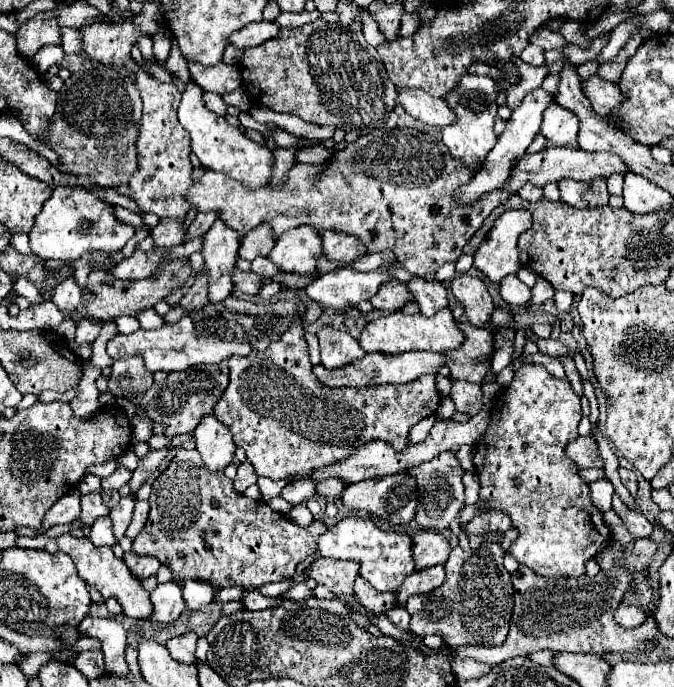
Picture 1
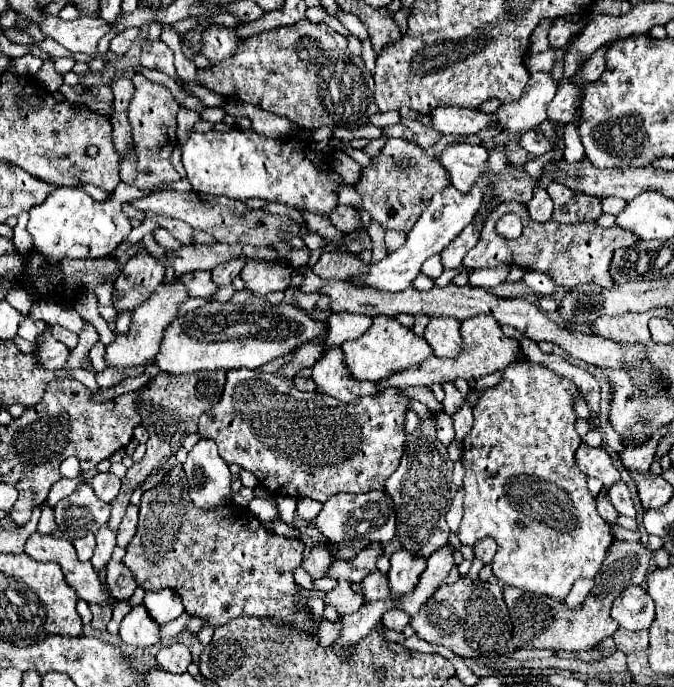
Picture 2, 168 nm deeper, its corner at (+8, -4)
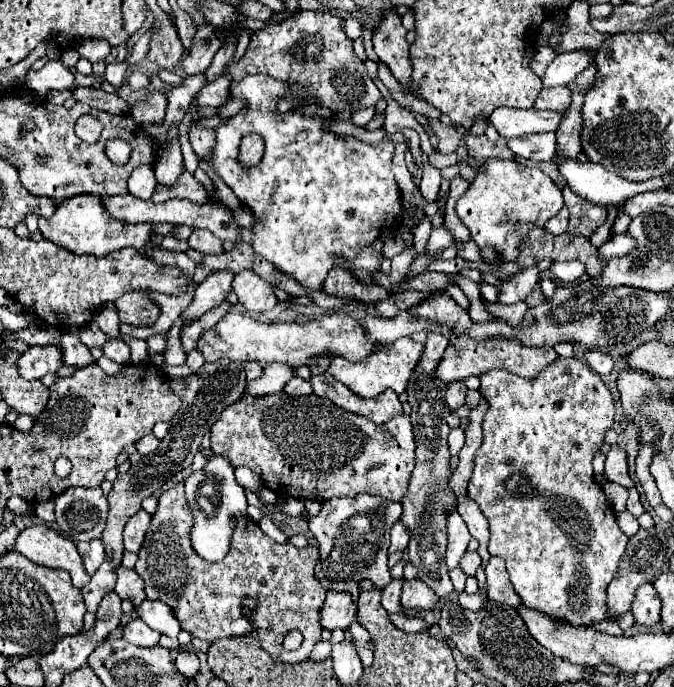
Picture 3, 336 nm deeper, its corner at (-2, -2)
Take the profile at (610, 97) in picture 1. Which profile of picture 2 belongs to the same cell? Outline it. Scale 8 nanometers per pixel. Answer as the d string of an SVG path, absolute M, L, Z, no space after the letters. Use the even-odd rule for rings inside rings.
M564 80L558 86L556 96L552 98L552 102L546 106L546 114L548 120L552 122L560 122L560 124L568 124L572 122L572 118L576 118L576 100L580 98L576 86L570 80Z

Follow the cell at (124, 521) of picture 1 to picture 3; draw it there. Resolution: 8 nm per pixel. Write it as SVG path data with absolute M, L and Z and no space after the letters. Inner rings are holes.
M106 558L92 576L92 580L88 582L88 586L82 590L88 612L94 612L98 608L100 600L114 590L114 584L116 584L116 568L112 568L112 562Z

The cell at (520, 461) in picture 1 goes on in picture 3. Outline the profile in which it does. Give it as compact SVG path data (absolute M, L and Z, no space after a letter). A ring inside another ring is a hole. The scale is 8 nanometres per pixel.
M558 358L554 364L548 364L548 368L544 368L544 372L540 372L540 376L536 376L534 380L524 380L522 376L510 374L506 370L490 370L480 376L480 382L482 382L480 394L488 400L488 412L482 422L484 438L482 438L482 446L476 450L476 456L474 456L476 466L468 484L468 496L478 504L478 508L482 510L482 514L490 524L488 552L492 556L504 558L506 570L510 574L510 582L526 608L548 614L552 618L556 616L558 620L564 620L572 626L590 626L596 620L606 620L606 586L614 578L620 556L624 554L626 542L628 542L628 536L616 524L616 514L612 512L612 508L608 508L602 488L594 482L594 470L592 470L594 452L602 446L604 432L614 422L614 402L612 402L610 390L604 386L602 378L578 358Z

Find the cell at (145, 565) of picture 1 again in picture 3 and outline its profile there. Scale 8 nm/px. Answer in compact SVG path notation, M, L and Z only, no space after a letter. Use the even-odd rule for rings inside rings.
M124 566L118 568L118 582L116 582L114 592L120 598L130 600L134 606L140 606L140 602L144 602L144 598L146 598L144 596L144 580L140 580L140 574L136 574L134 570L124 568Z

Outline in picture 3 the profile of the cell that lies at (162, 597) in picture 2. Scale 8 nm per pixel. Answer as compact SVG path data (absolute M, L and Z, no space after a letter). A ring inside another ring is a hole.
M144 600L138 606L140 618L154 630L158 630L160 634L172 636L176 638L180 632L180 622L176 620L176 616L172 616L172 608L168 608L166 604L160 604L160 600L152 602L152 600Z

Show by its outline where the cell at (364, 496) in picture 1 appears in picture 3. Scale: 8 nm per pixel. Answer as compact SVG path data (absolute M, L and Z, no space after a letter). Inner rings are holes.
M352 496L352 498L332 498L322 504L316 516L308 518L310 532L318 540L322 574L326 580L354 580L360 582L368 578L376 588L384 588L392 578L388 572L388 546L390 530L396 520L400 520L402 504L390 502L380 496Z

